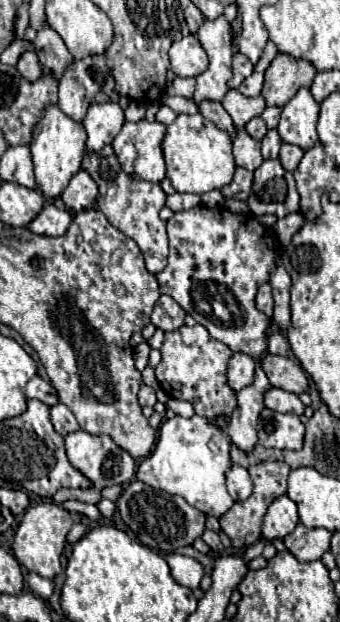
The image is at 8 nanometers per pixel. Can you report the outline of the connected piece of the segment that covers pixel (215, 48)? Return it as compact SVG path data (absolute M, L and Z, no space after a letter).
M219 16L217 20L205 20L197 36L209 56L209 68L197 76L197 88L193 100L197 104L203 100L221 102L223 96L229 92L229 80L233 76L231 26L225 20L225 16Z

